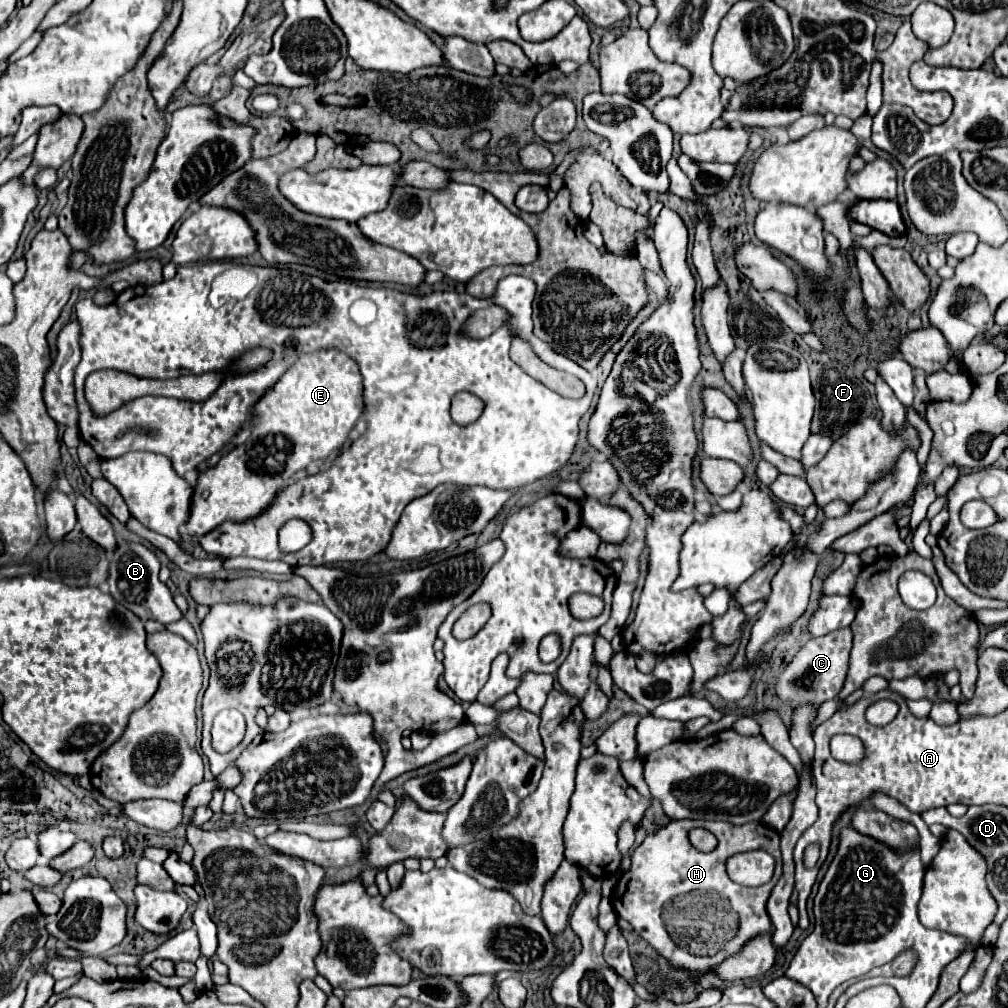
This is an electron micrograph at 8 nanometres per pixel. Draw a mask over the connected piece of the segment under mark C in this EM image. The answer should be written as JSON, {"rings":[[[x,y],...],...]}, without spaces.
{"rings":[[[842,628],[836,632],[830,632],[828,636],[820,636],[810,640],[786,666],[782,676],[778,678],[776,692],[782,700],[792,702],[792,708],[804,702],[822,704],[826,700],[832,700],[842,690],[846,672],[848,672],[848,656],[852,648],[852,628]]]}

